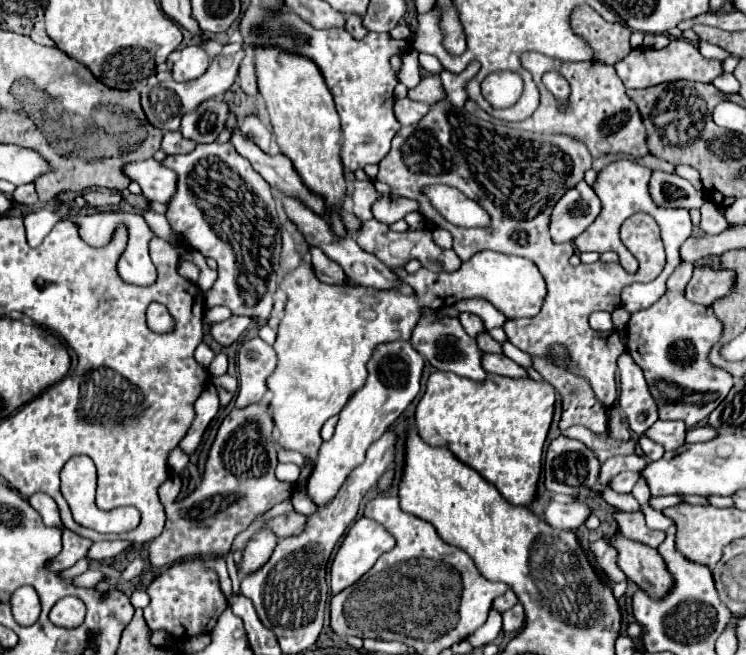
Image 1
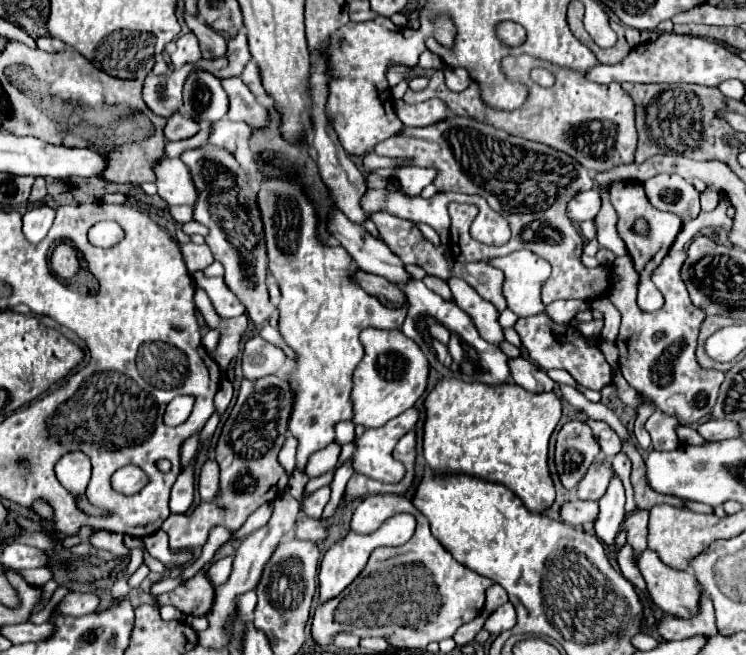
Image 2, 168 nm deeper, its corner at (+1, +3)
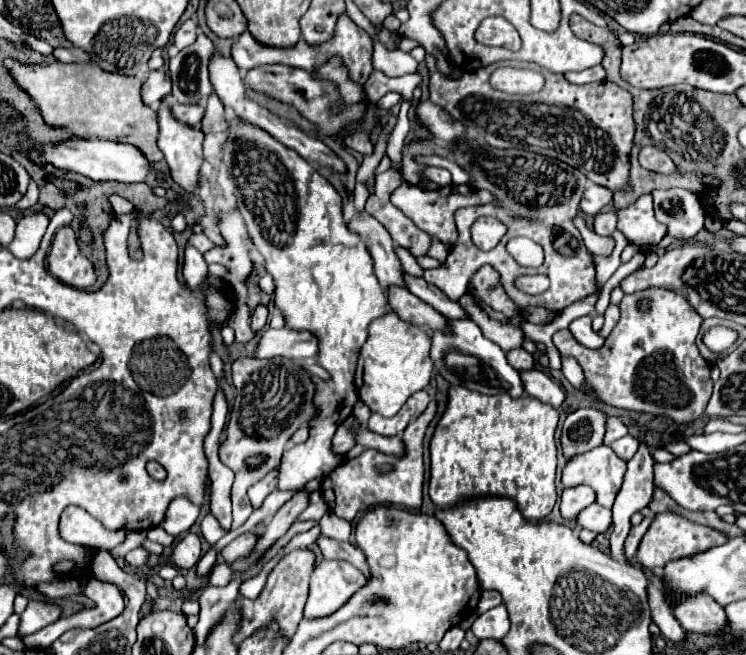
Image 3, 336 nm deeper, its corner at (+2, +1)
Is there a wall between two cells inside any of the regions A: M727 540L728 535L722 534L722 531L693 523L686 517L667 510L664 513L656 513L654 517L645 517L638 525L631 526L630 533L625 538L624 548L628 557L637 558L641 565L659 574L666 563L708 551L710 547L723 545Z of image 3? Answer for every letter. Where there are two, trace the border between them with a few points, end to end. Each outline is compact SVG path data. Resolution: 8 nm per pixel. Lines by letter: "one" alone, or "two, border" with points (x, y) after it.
A: two, border (652, 517), (649, 526), (640, 540), (634, 555), (635, 557)

